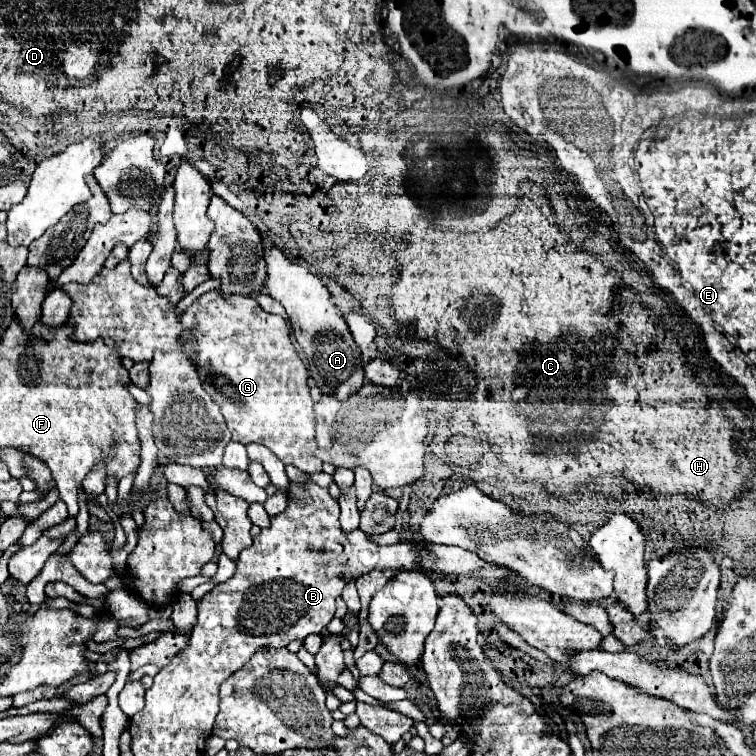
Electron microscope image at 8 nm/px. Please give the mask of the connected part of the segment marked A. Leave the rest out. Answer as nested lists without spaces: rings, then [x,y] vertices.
[[[269,248],[265,254],[265,262],[267,294],[287,310],[293,336],[305,354],[311,378],[325,396],[335,396],[339,398],[339,402],[345,402],[365,384],[365,374],[359,346],[353,342],[349,326],[339,314],[339,308],[335,306],[329,290],[315,274],[309,272],[309,268],[289,262],[279,248]]]

